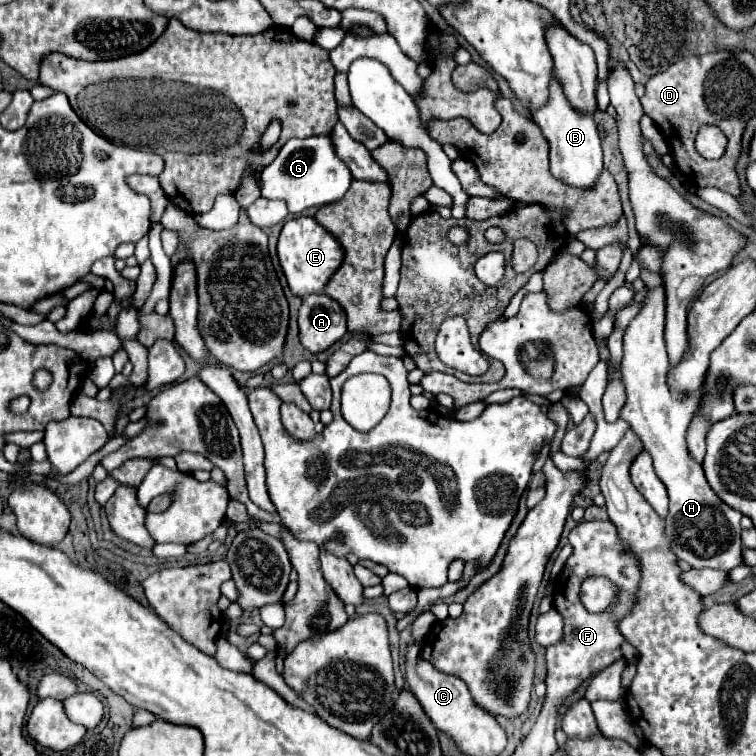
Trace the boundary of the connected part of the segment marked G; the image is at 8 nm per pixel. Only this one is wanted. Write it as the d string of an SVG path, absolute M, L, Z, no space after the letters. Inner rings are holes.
M311 136L311 138L291 138L279 150L277 158L265 166L259 174L261 198L267 200L283 200L289 208L289 214L301 214L313 206L325 206L343 198L347 188L351 186L351 172L341 162L331 146L329 136Z

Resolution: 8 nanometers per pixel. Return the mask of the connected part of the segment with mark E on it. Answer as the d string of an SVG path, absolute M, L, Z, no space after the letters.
M297 216L285 222L277 242L277 254L287 284L291 292L299 298L307 298L311 294L323 292L325 284L329 282L329 278L335 274L335 270L343 260L343 250L339 242L309 216Z

